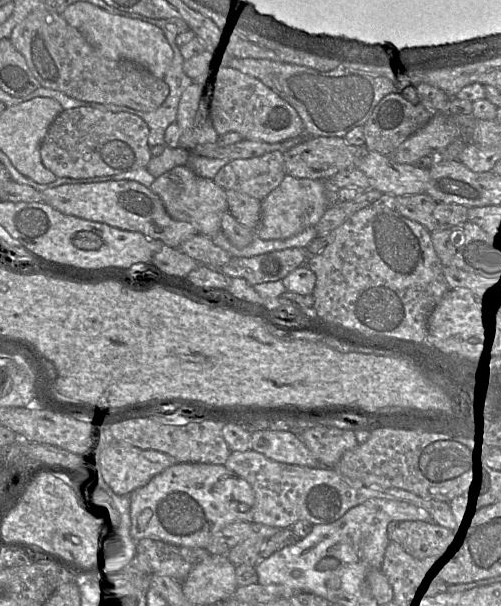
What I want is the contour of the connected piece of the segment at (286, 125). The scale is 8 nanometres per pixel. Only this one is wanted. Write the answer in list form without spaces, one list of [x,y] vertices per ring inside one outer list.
[[[220,70],[204,80],[203,90],[220,137],[236,132],[243,140],[279,143],[304,134],[303,123],[296,110],[250,75],[238,70]]]

